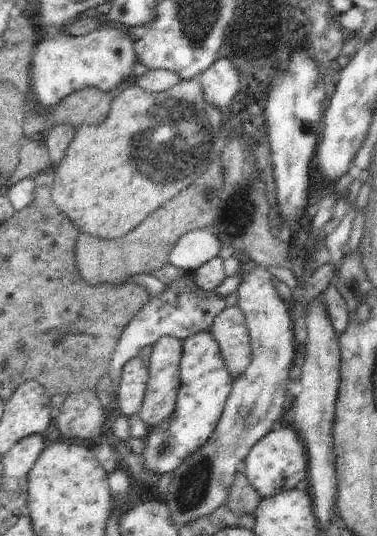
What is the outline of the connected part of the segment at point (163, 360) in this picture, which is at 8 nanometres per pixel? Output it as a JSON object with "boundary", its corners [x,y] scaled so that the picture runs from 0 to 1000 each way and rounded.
{"boundary":[[[432,627],[403,646],[406,657],[393,672],[395,705],[366,778],[398,800],[432,791],[464,765],[467,743],[477,722],[477,675],[488,634],[469,634],[454,627]]]}

